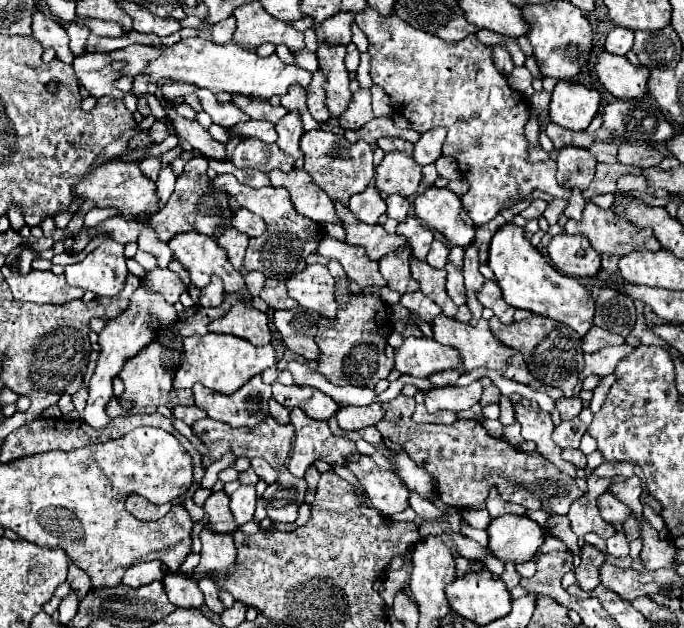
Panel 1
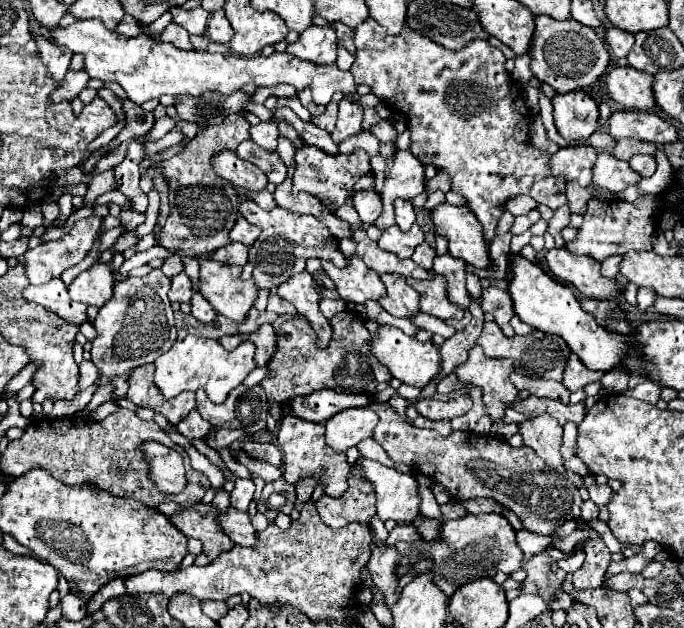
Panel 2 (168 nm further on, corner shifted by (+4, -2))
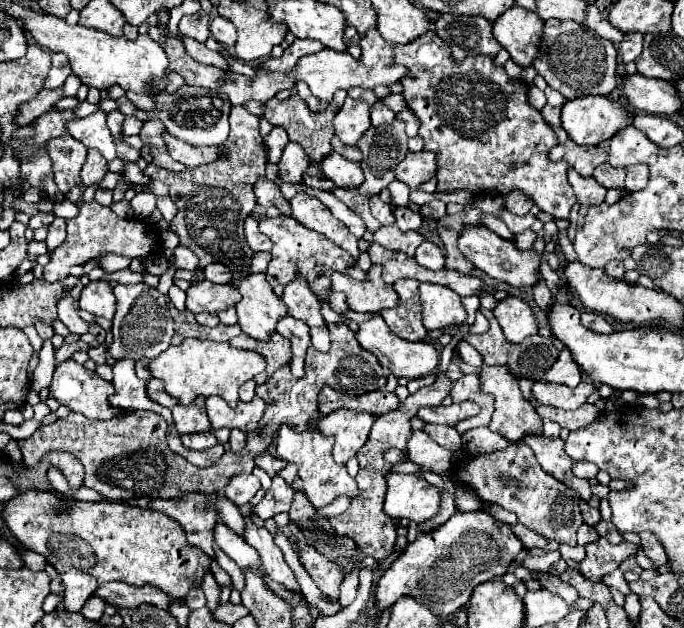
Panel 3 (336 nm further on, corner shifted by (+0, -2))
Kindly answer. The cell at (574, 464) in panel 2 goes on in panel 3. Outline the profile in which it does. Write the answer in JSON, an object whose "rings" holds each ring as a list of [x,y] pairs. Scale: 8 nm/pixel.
{"rings":[[[579,461],[579,463],[573,463],[573,475],[575,475],[575,477],[593,479],[597,473],[599,473],[599,469],[595,467],[595,463],[587,463],[587,461]]]}

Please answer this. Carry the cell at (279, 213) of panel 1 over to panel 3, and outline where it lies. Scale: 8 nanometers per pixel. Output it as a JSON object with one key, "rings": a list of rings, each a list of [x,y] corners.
{"rings":[[[261,217],[259,227],[273,241],[273,249],[271,249],[273,259],[271,259],[267,273],[265,273],[271,287],[287,285],[293,279],[301,277],[309,283],[311,291],[319,299],[325,299],[331,291],[331,273],[335,273],[335,271],[351,275],[359,281],[367,279],[367,273],[357,265],[357,261],[351,255],[347,255],[347,251],[343,251],[341,247],[335,247],[335,243],[331,243],[329,239],[323,239],[323,235],[319,235],[317,231],[303,227],[293,217],[275,217],[275,219]]]}

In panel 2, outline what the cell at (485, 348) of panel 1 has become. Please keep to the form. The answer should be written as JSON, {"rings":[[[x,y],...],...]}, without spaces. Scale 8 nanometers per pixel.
{"rings":[[[475,345],[469,351],[469,359],[455,367],[455,375],[459,377],[459,381],[467,381],[483,389],[487,413],[493,421],[497,421],[503,417],[505,405],[513,403],[517,397],[517,389],[509,381],[513,369],[515,365],[511,359],[485,357],[481,345]]]}

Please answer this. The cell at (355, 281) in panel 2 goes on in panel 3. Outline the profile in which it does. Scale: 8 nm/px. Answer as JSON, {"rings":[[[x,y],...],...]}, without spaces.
{"rings":[[[373,265],[367,273],[367,281],[351,279],[343,273],[331,275],[333,291],[347,295],[347,305],[357,313],[379,313],[381,309],[397,305],[397,293],[383,281],[383,267]]]}

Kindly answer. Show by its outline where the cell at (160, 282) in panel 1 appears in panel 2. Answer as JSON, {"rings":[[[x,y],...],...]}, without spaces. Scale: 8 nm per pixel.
{"rings":[[[185,273],[171,277],[169,301],[177,301],[177,303],[189,303],[191,301],[191,281]]]}

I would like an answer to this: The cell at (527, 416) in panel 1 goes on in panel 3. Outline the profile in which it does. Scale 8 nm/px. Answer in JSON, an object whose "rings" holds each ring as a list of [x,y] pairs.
{"rings":[[[527,435],[527,439],[523,439],[523,441],[533,449],[535,457],[545,473],[549,473],[557,481],[565,483],[567,487],[575,489],[583,501],[591,499],[591,485],[588,480],[573,475],[572,459],[567,459],[561,439],[545,439],[545,437]]]}

